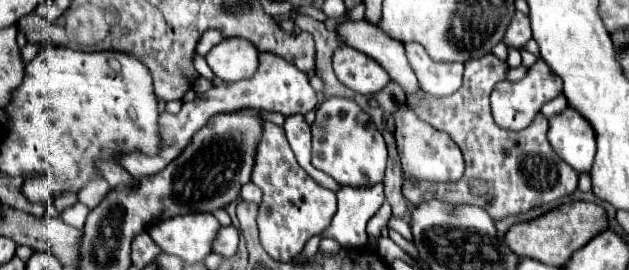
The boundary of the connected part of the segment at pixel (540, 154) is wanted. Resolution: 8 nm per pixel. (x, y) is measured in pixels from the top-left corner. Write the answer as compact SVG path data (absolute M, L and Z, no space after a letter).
M487 53L475 61L465 61L463 85L453 95L405 95L407 105L415 111L415 115L435 129L445 129L465 157L465 173L457 183L409 181L403 177L403 195L411 205L419 205L427 199L441 199L451 205L469 203L483 207L495 221L499 221L503 217L525 213L533 207L541 207L543 203L567 197L577 189L575 169L571 169L571 165L567 165L547 141L549 127L541 111L535 115L535 121L531 121L531 125L519 133L495 125L489 95L499 81L507 79L507 69L509 65L505 61L497 59L493 53Z

